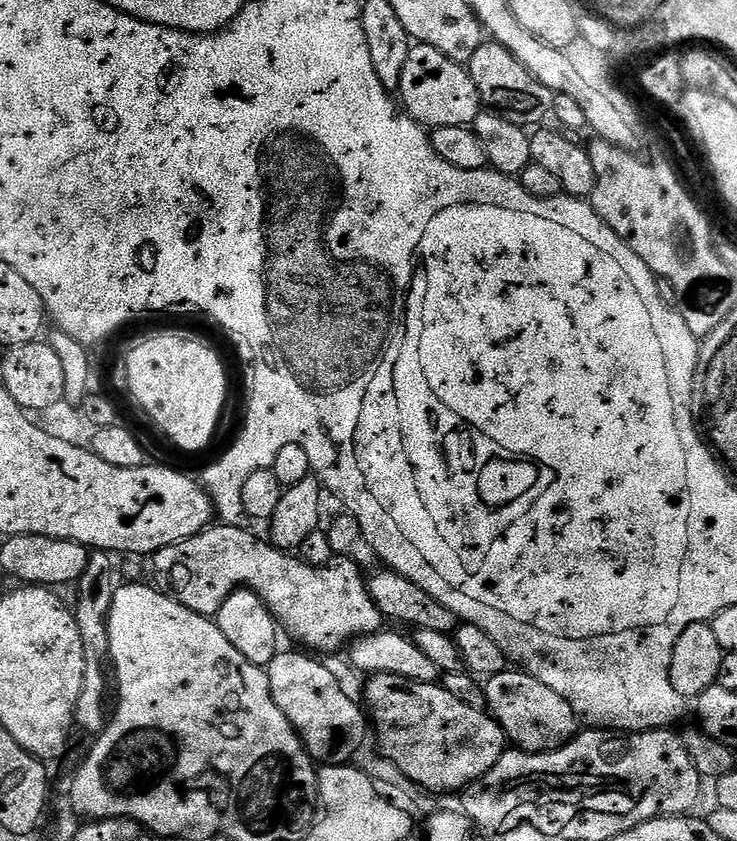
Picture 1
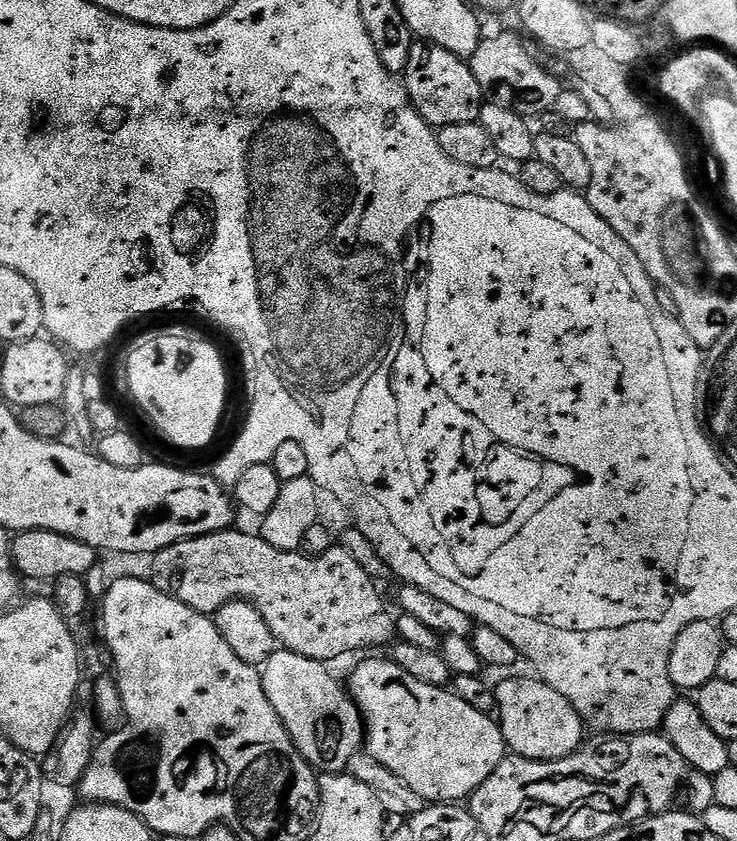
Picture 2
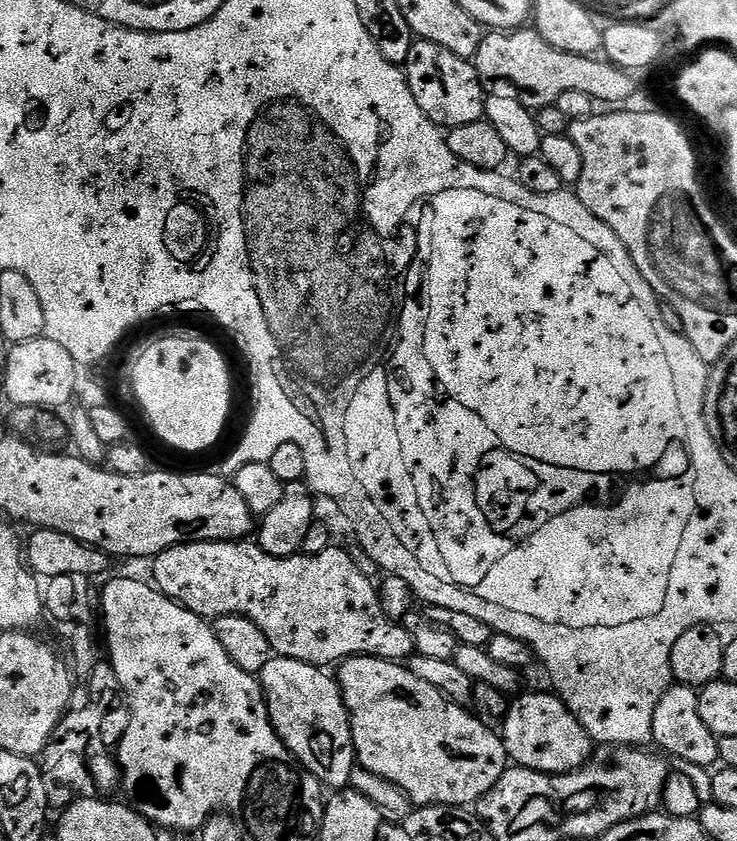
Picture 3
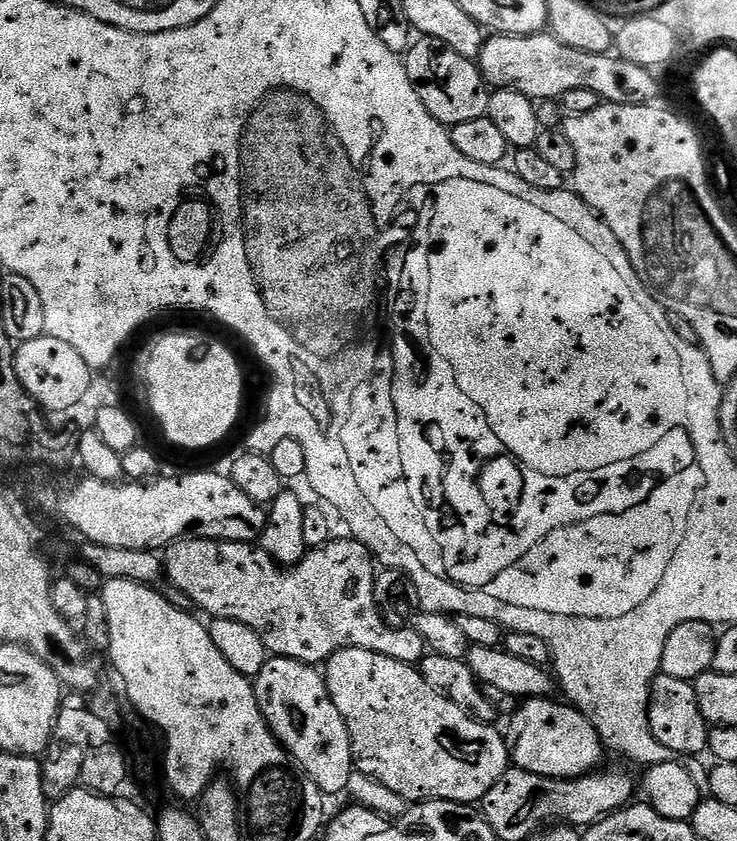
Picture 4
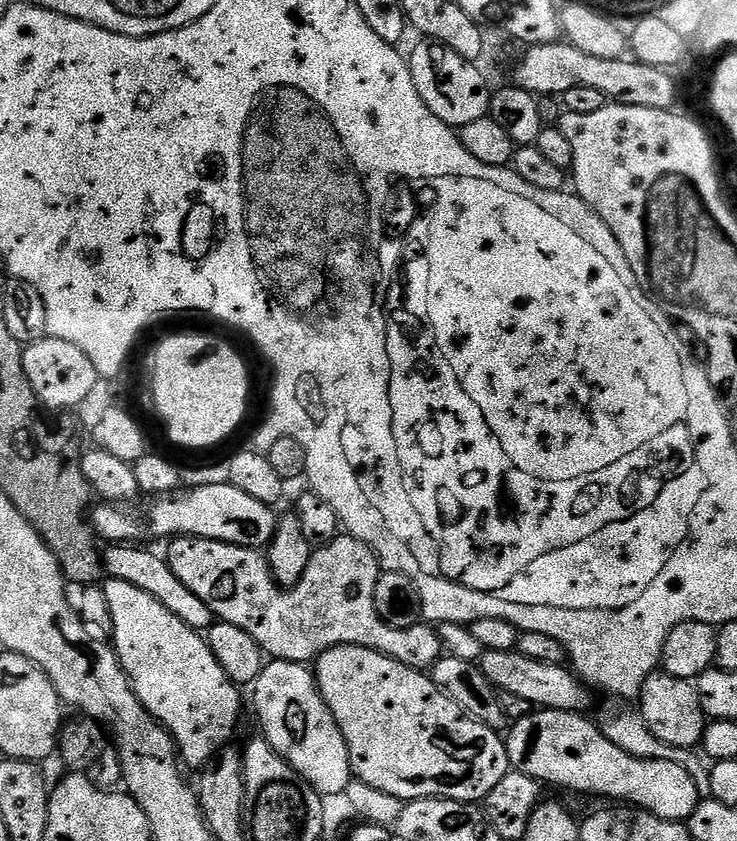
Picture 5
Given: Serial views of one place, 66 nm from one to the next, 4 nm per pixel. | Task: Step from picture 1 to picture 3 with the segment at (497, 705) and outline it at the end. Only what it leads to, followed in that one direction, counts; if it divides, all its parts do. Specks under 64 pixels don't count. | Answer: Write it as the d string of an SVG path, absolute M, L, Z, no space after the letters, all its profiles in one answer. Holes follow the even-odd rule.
M528 692L511 701L508 715L502 720L504 749L508 751L509 761L517 768L553 774L575 772L577 768L583 768L593 755L594 741L559 696L548 692Z

